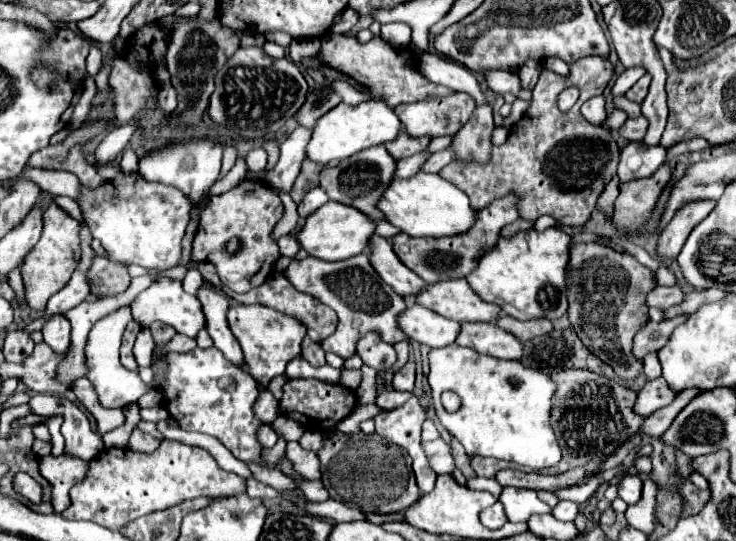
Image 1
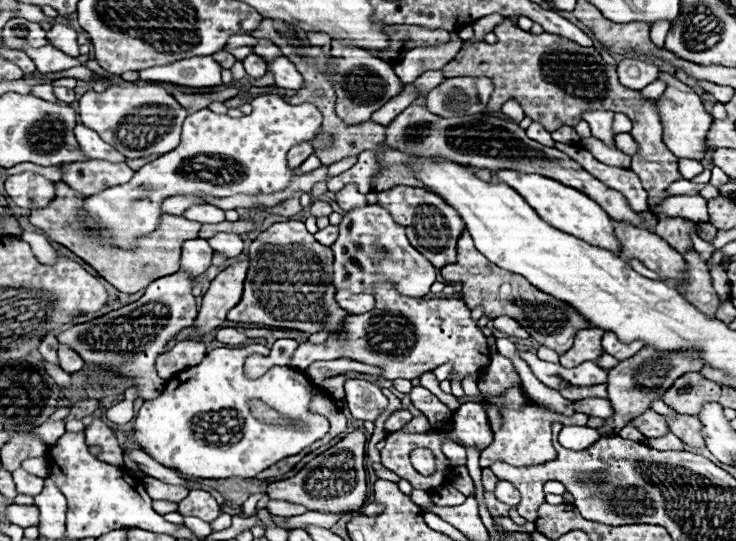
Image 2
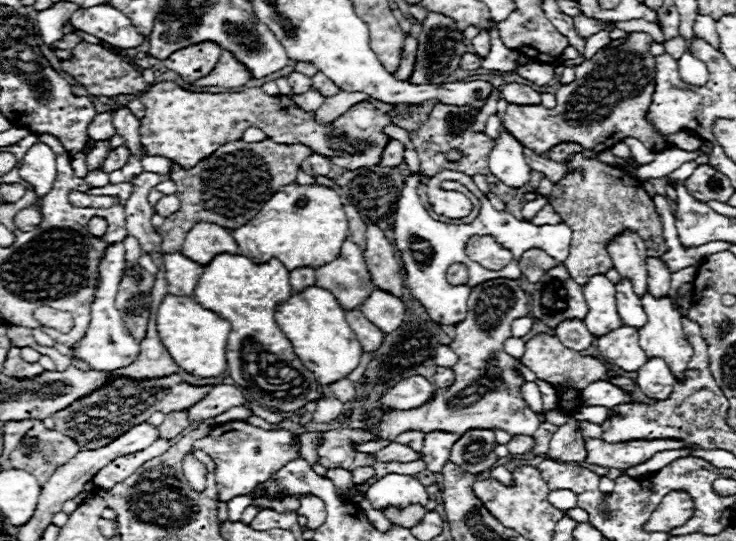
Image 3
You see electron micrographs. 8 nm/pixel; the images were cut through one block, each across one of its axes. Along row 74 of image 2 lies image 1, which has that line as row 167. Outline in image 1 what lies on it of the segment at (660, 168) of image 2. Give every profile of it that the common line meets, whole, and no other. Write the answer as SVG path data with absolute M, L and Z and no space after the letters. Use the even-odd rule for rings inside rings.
M596 56L574 62L570 66L570 78L543 69L532 92L530 110L516 126L512 126L508 142L504 146L494 146L490 164L448 164L442 168L440 176L464 190L474 210L482 210L494 200L514 194L518 198L518 214L528 222L550 214L564 226L586 224L606 182L616 176L620 148L608 128L584 120L580 106L602 94L610 80L608 60ZM570 86L580 90L580 98L568 112L562 112L558 108L558 96Z

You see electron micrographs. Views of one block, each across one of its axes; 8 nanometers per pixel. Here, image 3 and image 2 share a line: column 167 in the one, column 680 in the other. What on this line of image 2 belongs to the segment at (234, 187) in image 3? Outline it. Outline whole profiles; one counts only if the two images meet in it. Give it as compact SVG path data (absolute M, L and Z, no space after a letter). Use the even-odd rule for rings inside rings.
M674 218L674 220L660 220L658 226L654 228L654 234L666 240L674 250L684 252L686 248L692 246L688 230L690 226L684 222L684 218Z

